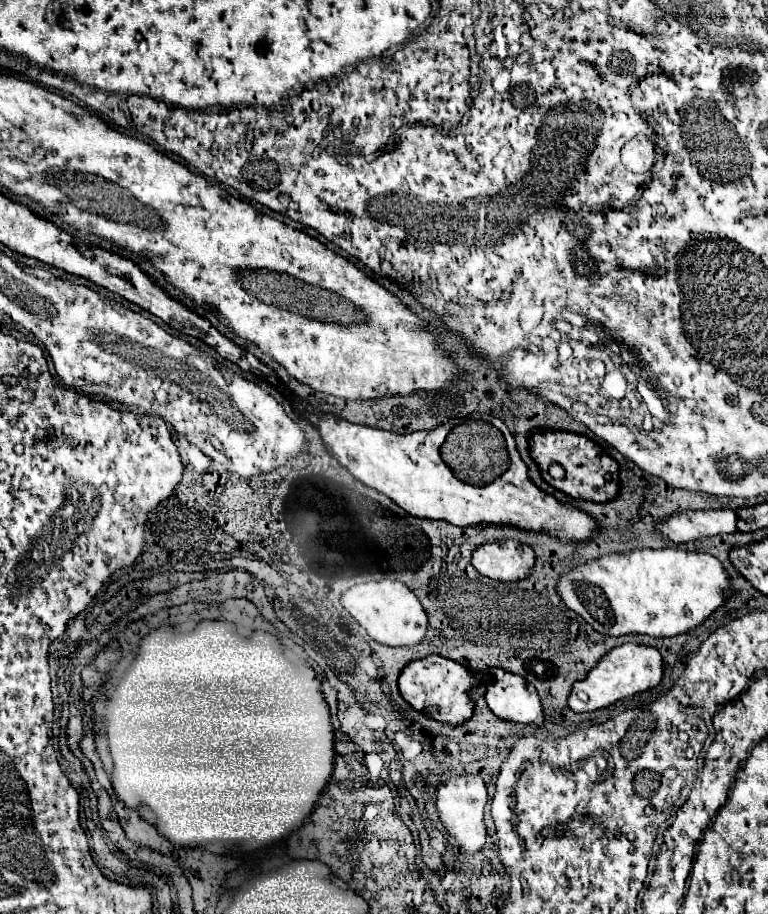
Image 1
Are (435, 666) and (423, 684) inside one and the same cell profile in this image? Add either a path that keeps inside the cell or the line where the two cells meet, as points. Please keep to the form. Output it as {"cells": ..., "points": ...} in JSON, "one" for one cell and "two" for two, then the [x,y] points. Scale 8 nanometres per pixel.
{"cells":"one","points":[[430,675]]}

